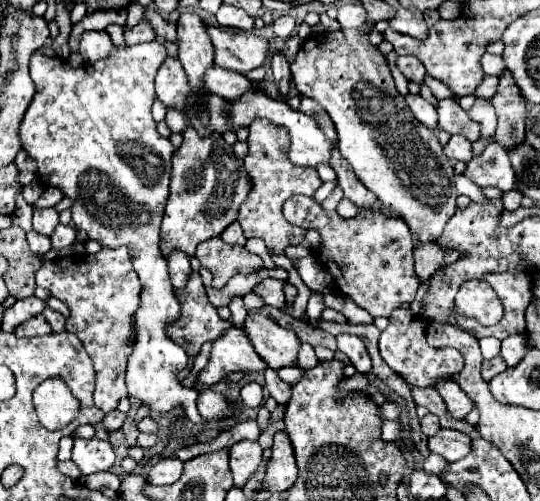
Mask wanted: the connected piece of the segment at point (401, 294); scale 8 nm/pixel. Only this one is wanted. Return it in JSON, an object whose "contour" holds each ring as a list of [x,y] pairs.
{"contour":[[[303,195],[289,197],[283,205],[283,215],[287,221],[291,221],[297,227],[319,231],[321,241],[319,241],[319,249],[317,249],[317,259],[329,271],[335,289],[339,293],[345,293],[347,297],[351,297],[351,301],[355,305],[369,311],[373,317],[389,317],[391,311],[395,311],[401,303],[411,303],[415,299],[417,287],[419,287],[419,281],[413,271],[415,241],[413,241],[413,235],[409,235],[409,227],[405,227],[405,223],[401,223],[401,219],[385,215],[379,209],[365,211],[365,215],[357,213],[353,219],[343,219],[337,211],[325,211],[321,207],[321,203],[317,203],[313,197],[303,197]]]}

